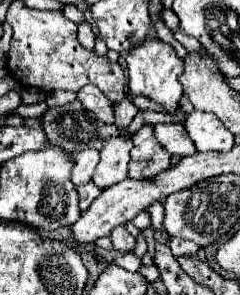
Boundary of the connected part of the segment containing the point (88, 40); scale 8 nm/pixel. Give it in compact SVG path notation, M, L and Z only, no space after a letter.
M89 21L79 23L79 43L81 43L81 47L85 47L89 51L95 47L95 39L93 39L93 31L91 31Z

